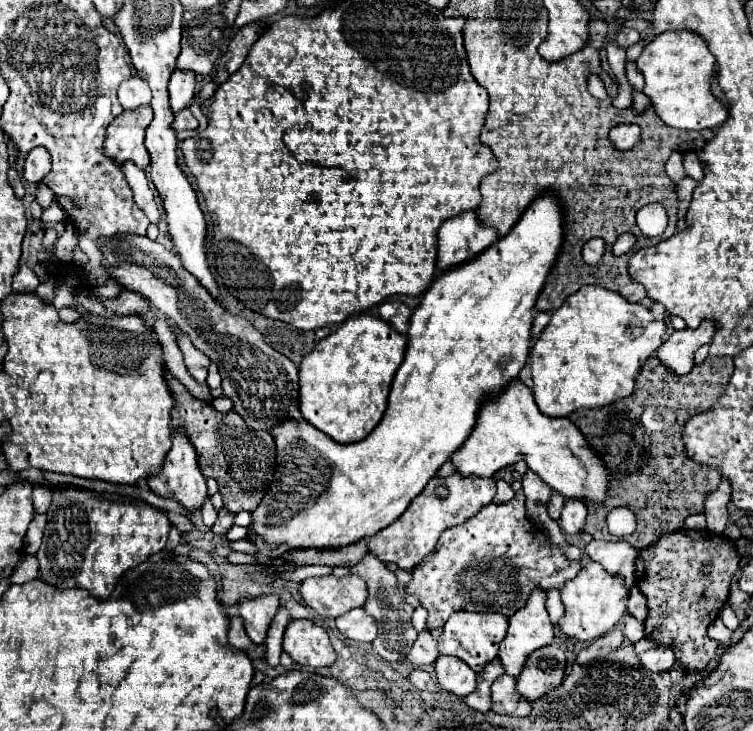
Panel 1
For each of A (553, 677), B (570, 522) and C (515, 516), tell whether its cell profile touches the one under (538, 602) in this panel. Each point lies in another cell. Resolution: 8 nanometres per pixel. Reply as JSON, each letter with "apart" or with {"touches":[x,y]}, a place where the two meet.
{"A":{"touches":[529,655]},"B":"apart","C":{"touches":[526,600]}}

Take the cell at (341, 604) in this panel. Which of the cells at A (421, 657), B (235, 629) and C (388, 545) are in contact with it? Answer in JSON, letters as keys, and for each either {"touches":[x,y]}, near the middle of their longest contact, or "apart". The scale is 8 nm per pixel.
{"A":"apart","B":"apart","C":"apart"}

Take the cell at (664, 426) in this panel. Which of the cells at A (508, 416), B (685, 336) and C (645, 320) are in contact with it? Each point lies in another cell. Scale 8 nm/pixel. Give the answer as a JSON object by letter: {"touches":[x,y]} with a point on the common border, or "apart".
{"A":{"touches":[597,456]},"B":{"touches":[670,370]},"C":{"touches":[617,399]}}

